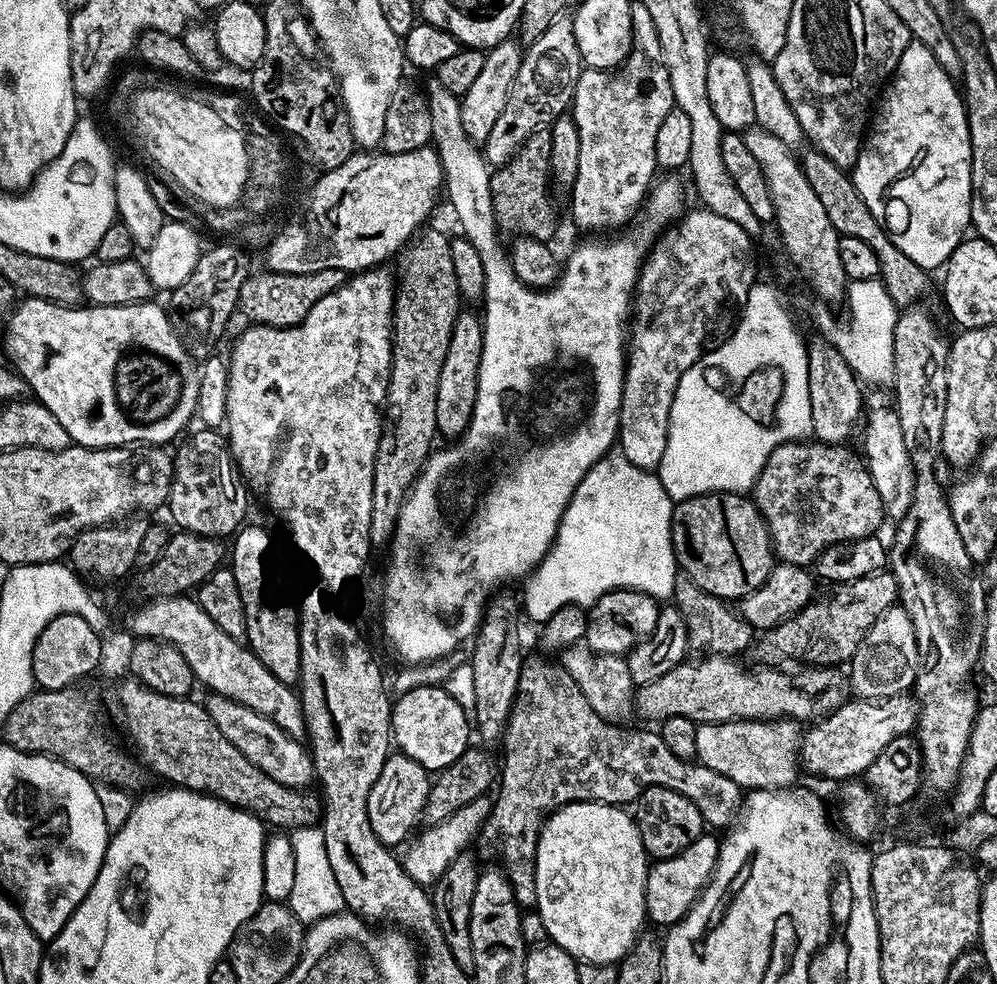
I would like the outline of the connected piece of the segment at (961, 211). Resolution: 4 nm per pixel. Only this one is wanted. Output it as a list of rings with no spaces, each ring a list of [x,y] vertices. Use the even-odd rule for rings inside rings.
[[[909,39],[906,50],[902,50],[902,58],[898,58],[898,66],[887,81],[886,87],[875,105],[874,115],[866,129],[864,143],[860,145],[856,165],[850,170],[850,175],[862,202],[866,202],[870,214],[874,214],[874,218],[884,228],[884,233],[891,238],[894,246],[898,246],[898,250],[902,250],[902,254],[906,254],[906,258],[910,258],[910,262],[918,262],[918,266],[922,266],[926,270],[933,270],[932,268],[936,267],[939,269],[941,266],[947,265],[952,251],[959,246],[961,240],[965,239],[967,232],[964,231],[969,231],[972,222],[972,143],[968,129],[968,109],[964,106],[961,89],[958,87],[957,81],[949,76],[947,70],[938,66],[938,62],[934,62],[934,54],[930,54],[930,50],[926,50],[926,46],[922,46],[922,42]]]

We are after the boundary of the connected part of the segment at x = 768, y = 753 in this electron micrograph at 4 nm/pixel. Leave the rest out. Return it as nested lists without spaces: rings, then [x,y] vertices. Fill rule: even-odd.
[[[731,720],[721,724],[702,724],[696,730],[696,757],[699,763],[710,766],[710,770],[718,770],[718,774],[726,774],[730,782],[738,782],[742,790],[774,790],[775,788],[791,788],[797,783],[796,775],[801,775],[802,765],[802,728],[795,720]]]

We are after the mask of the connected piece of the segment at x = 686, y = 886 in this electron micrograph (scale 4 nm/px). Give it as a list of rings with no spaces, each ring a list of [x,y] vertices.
[[[712,834],[699,836],[682,854],[674,854],[674,858],[657,860],[649,867],[646,878],[646,916],[649,921],[663,926],[676,924],[684,917],[693,904],[700,899],[701,892],[708,886],[716,871],[716,863],[720,857],[721,841],[715,840]]]

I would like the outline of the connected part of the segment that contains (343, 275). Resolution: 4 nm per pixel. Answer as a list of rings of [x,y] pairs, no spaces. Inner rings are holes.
[[[320,270],[310,274],[292,275],[285,272],[262,272],[249,275],[240,290],[239,313],[246,316],[256,316],[261,323],[272,328],[289,328],[298,325],[306,314],[326,294],[332,293],[345,283],[348,274],[342,270]]]

